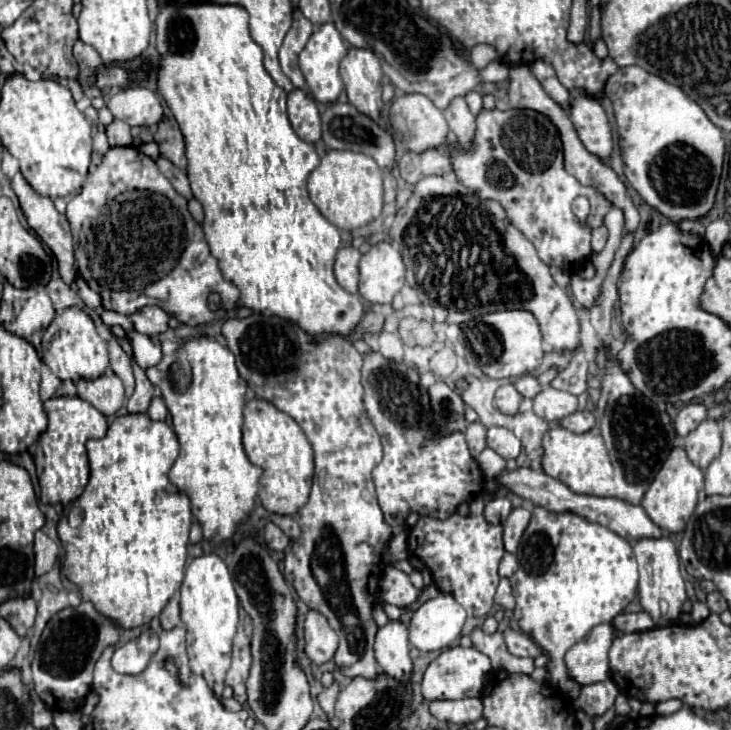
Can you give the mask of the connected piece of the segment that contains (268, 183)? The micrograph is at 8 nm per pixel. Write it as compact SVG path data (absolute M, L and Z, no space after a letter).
M166 5L158 9L158 41L156 47L160 51L160 71L158 71L158 89L160 95L166 99L170 111L174 113L180 131L186 139L186 157L188 157L188 179L192 185L194 197L202 203L204 209L204 235L210 245L210 253L218 259L220 271L226 281L234 283L240 289L240 305L262 313L264 317L282 317L296 323L300 329L310 333L312 337L322 335L352 335L354 329L360 325L364 317L364 303L358 295L348 293L342 289L334 277L334 261L340 249L340 233L338 229L326 221L314 203L308 197L306 183L310 173L318 167L318 155L314 145L302 141L286 115L286 91L280 89L268 71L262 65L262 49L252 41L248 33L248 13L238 5Z

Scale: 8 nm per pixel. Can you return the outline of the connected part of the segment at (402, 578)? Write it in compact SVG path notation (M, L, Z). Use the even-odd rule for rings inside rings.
M388 565L380 577L380 599L396 607L410 607L416 597L418 589L410 583L408 575Z

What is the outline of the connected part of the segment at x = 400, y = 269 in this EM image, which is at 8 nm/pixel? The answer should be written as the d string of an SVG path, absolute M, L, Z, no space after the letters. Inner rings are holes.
M376 243L368 253L362 255L360 261L360 295L368 303L392 303L394 295L404 287L406 283L406 269L400 251L396 251L390 243Z

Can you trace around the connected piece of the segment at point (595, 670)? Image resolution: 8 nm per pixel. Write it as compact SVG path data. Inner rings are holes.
M612 623L596 625L582 641L572 645L566 653L568 673L580 683L590 685L598 681L606 681L610 677L608 651L616 637L616 629Z

